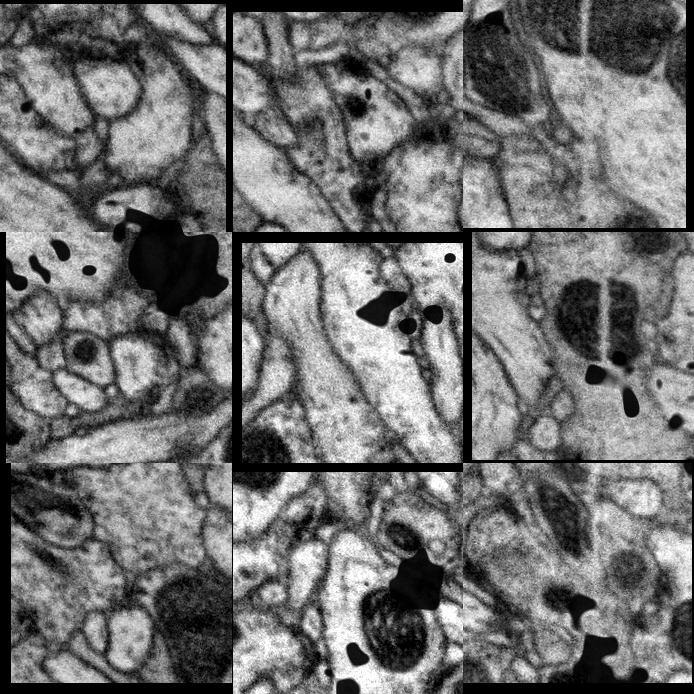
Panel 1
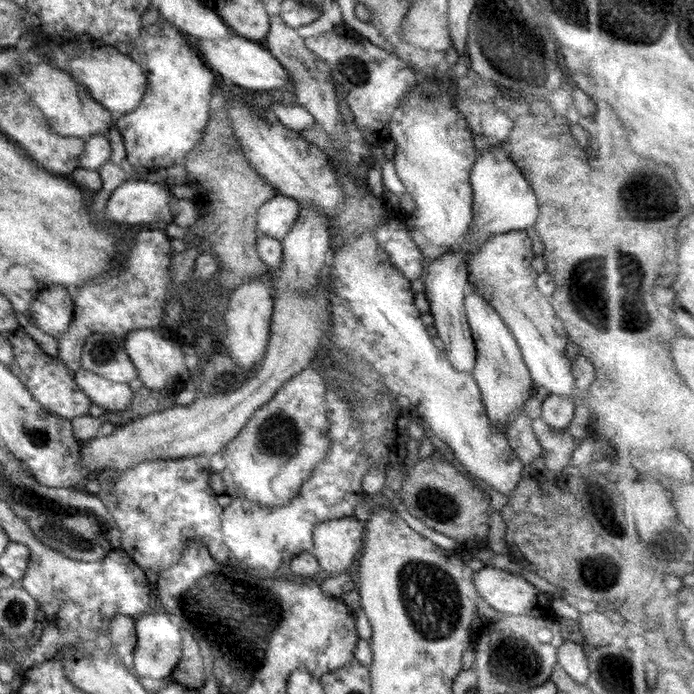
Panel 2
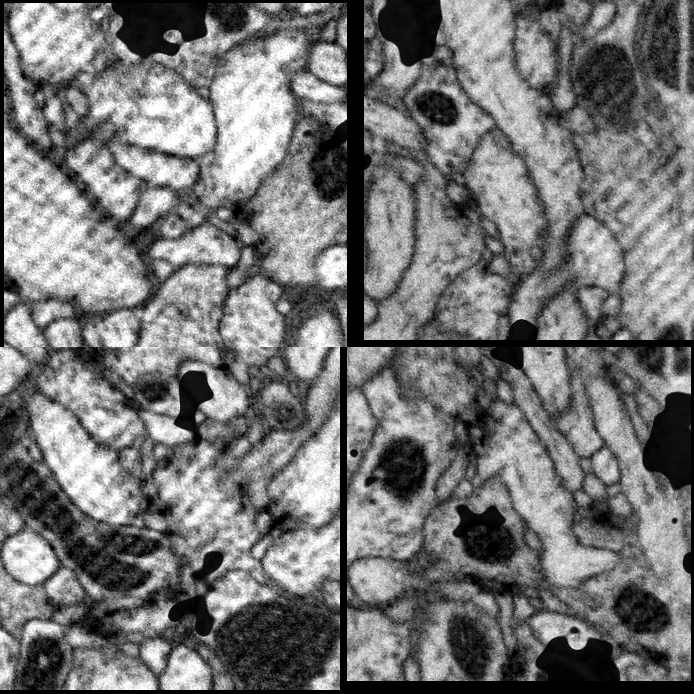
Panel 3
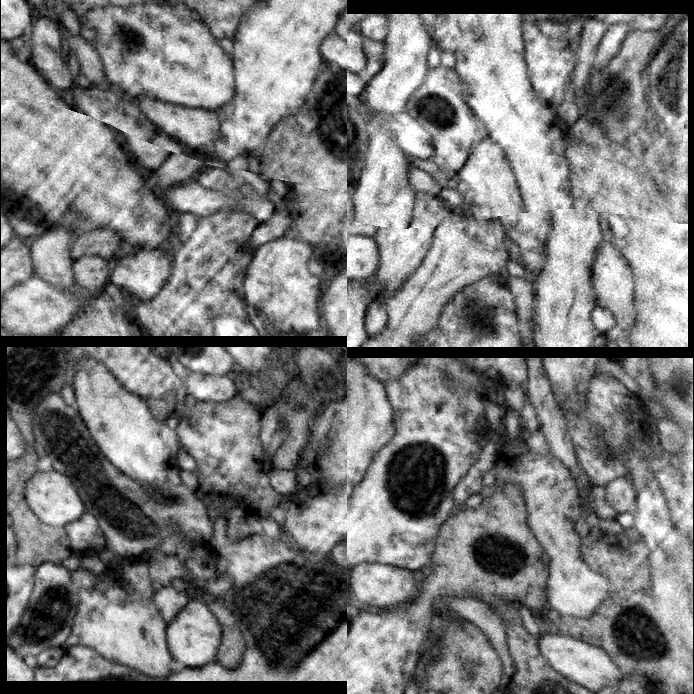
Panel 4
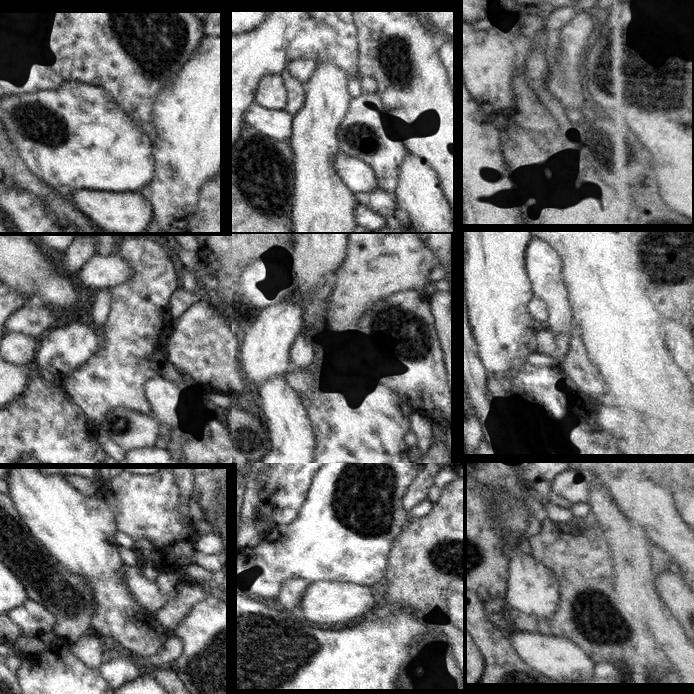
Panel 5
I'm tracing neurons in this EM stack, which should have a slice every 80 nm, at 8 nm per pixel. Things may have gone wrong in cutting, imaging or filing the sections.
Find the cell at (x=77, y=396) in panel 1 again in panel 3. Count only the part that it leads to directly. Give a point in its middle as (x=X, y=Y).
(x=171, y=431)

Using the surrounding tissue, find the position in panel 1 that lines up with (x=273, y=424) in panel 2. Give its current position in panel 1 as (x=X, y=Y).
(x=257, y=448)

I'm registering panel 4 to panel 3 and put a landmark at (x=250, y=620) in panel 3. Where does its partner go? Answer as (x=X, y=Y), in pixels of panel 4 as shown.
(x=265, y=582)

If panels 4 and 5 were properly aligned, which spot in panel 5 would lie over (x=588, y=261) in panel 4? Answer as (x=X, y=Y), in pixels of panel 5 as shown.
(x=513, y=253)

